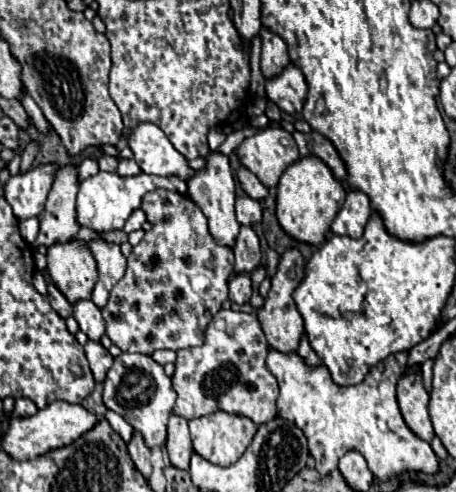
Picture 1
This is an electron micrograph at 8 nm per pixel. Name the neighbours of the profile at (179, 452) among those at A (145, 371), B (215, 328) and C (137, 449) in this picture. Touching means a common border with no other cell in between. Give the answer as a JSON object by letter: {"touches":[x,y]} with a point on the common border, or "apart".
{"A":{"touches":[166,428]},"B":{"touches":[180,416]},"C":"apart"}

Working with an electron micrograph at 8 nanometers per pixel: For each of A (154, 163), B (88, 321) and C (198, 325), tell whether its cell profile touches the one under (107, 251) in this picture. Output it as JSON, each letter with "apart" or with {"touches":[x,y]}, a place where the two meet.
{"A":"apart","B":{"touches":[95,303]},"C":{"touches":[115,283]}}

